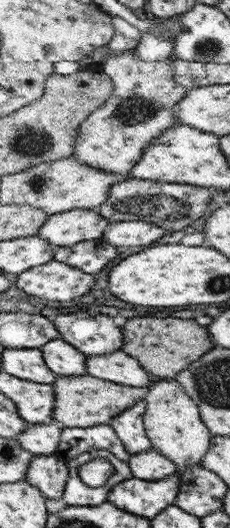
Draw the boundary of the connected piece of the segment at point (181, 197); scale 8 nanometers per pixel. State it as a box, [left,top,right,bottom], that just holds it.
[96,179,210,232]

